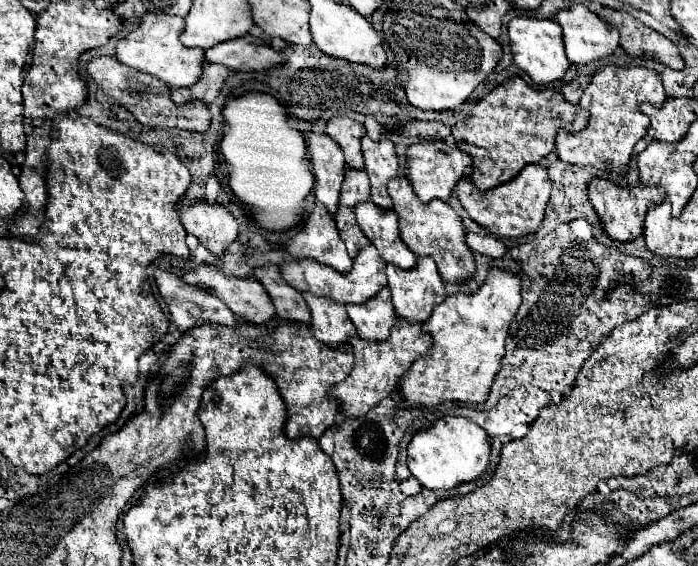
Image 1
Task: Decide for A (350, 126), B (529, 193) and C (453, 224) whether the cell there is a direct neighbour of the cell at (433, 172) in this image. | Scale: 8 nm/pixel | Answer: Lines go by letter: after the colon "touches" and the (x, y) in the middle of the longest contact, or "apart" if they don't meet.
A: apart
B: touches (458, 180)
C: touches (418, 195)

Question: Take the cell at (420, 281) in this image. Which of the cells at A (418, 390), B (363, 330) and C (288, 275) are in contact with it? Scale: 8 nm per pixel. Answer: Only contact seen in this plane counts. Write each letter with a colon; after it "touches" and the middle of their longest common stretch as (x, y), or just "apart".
A: touches (434, 307)
B: touches (391, 299)
C: touches (386, 274)

